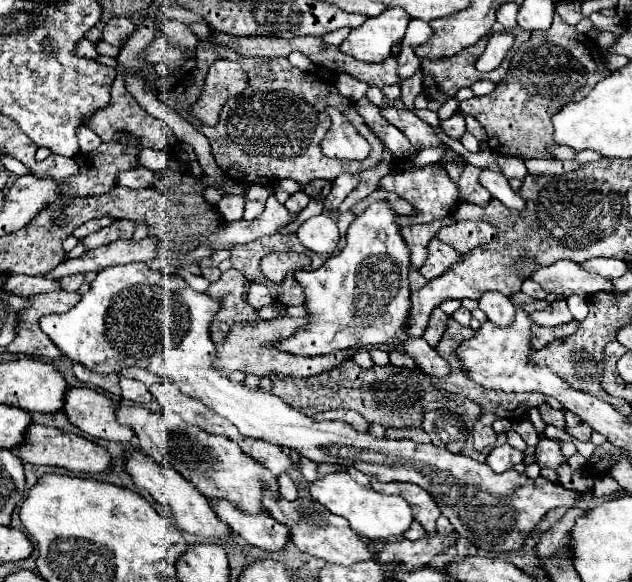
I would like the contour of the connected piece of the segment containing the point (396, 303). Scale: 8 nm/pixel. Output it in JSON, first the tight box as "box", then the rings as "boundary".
{"box":[279,199,451,377],"boundary":[[[379,199],[379,201],[371,203],[351,223],[351,227],[347,231],[347,245],[339,255],[329,257],[319,269],[295,273],[295,279],[305,289],[305,295],[307,295],[305,305],[307,305],[309,317],[313,321],[305,329],[301,329],[295,335],[291,335],[289,339],[281,341],[279,349],[289,351],[293,355],[313,357],[313,355],[327,355],[337,349],[349,349],[349,347],[359,347],[359,345],[379,345],[379,343],[389,343],[393,339],[401,339],[403,345],[397,349],[403,349],[407,355],[411,355],[415,359],[415,363],[427,375],[447,377],[447,373],[451,373],[451,367],[447,365],[447,361],[443,361],[443,357],[439,357],[439,353],[423,337],[407,339],[407,335],[403,333],[403,325],[405,325],[405,319],[409,313],[409,279],[407,279],[409,249],[399,233],[401,227],[397,225],[397,219],[399,219],[399,213],[391,207],[391,203],[387,199]]]}

